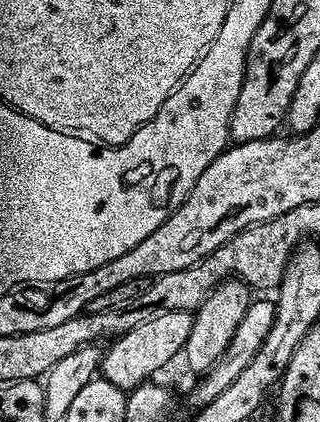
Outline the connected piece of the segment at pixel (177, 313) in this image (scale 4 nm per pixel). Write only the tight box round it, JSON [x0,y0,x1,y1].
[99,310,193,392]

